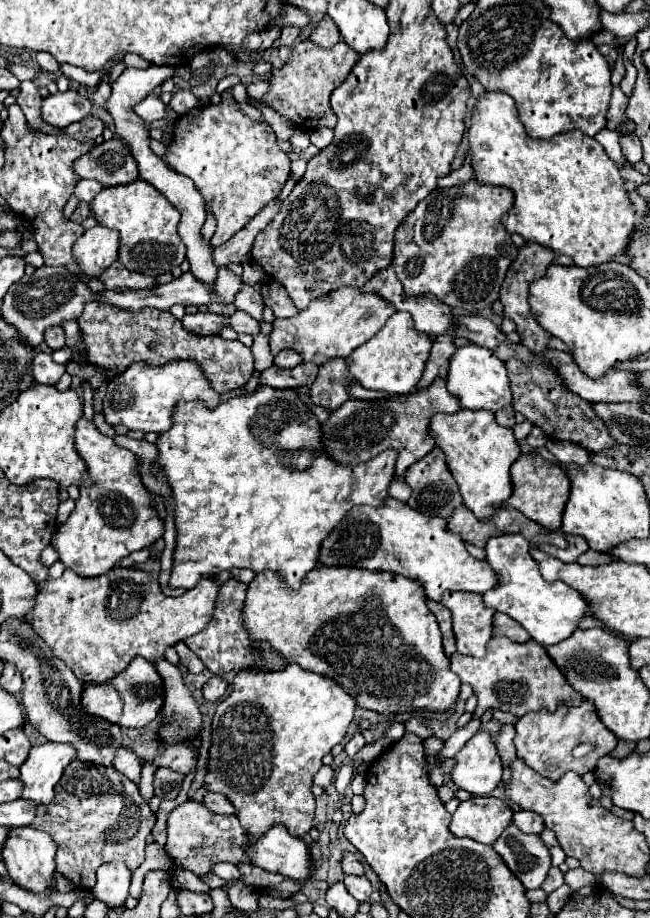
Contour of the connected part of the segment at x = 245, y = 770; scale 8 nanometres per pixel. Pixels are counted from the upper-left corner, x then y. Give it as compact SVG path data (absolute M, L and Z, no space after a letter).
M288 664L280 672L250 674L250 670L240 670L234 676L230 696L224 698L214 712L212 748L204 786L210 792L222 792L232 800L236 816L248 834L258 836L272 824L284 824L292 836L302 838L312 828L316 808L310 790L312 776L322 766L322 756L346 736L354 710L354 698L350 698L334 678L302 670L298 664Z

